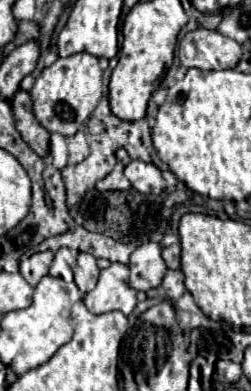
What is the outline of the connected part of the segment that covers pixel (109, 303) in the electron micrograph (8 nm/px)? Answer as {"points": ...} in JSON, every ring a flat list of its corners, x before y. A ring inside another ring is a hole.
{"points":[[111,264,107,270,101,270,97,286,83,296,83,302,89,312,105,314,111,310,121,310,129,316,137,304,135,290,129,288,129,268,125,264]]}

